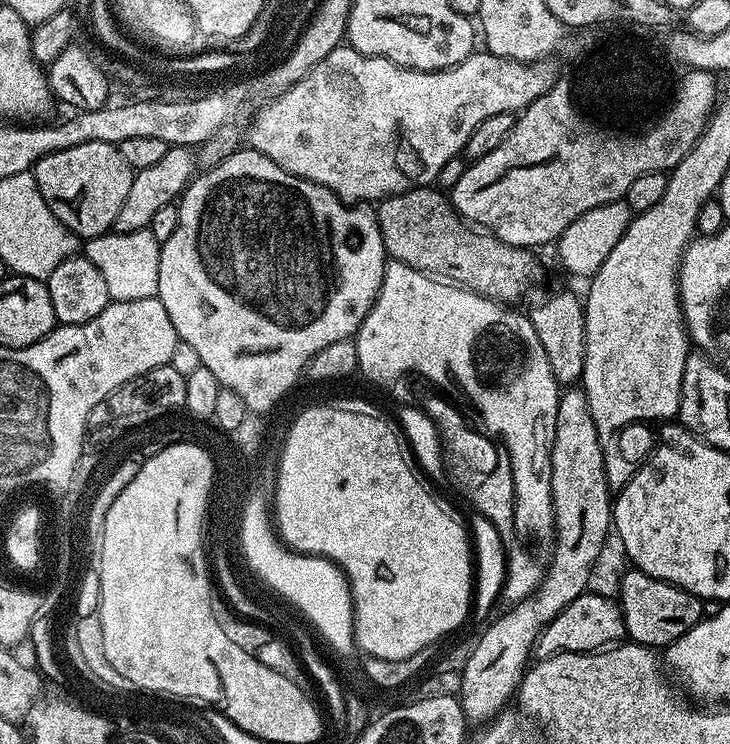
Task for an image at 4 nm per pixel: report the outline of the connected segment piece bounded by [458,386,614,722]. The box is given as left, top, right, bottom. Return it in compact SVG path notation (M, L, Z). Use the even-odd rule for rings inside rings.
M568 386L561 391L558 402L558 426L554 434L552 447L552 497L554 498L554 514L556 515L556 550L552 554L552 561L544 581L532 596L528 596L518 604L513 604L500 617L497 615L491 621L492 625L480 636L480 641L473 643L473 653L466 668L461 672L460 693L458 699L465 717L469 721L491 721L493 716L499 716L509 707L508 699L517 695L520 682L524 678L526 669L534 656L536 642L542 630L548 625L574 598L583 596L589 591L588 579L600 560L600 551L608 540L608 532L613 531L612 506L614 503L613 489L608 486L606 466L604 465L604 451L598 438L598 430L594 426L594 414L590 412L590 402L583 387Z

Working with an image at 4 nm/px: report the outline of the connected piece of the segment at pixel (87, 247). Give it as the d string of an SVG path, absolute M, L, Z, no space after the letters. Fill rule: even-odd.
M149 229L130 232L107 232L89 237L82 248L83 255L102 271L111 301L137 301L155 296L158 286L160 244Z

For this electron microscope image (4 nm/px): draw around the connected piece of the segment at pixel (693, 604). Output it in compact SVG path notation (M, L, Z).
M631 571L621 578L620 596L618 595L624 631L631 643L663 650L682 638L682 634L686 634L686 630L694 627L704 616L704 605L700 597L645 572Z

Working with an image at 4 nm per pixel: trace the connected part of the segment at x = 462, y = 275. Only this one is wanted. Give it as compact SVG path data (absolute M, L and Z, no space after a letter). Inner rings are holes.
M432 186L412 188L408 192L399 192L393 196L387 196L375 205L374 211L378 218L378 226L382 230L382 242L385 253L392 260L402 262L419 272L427 272L441 280L459 284L462 288L469 288L471 292L477 292L499 304L515 305L515 300L524 296L528 288L528 279L532 272L540 268L536 261L537 253L526 248L515 248L506 242L502 242L491 232L477 230L467 223L464 217L456 213L452 207L451 199L443 191Z

